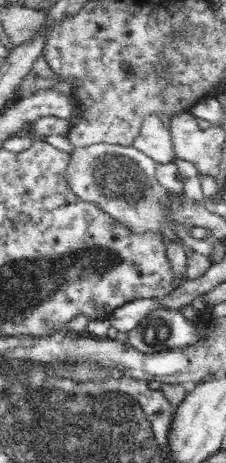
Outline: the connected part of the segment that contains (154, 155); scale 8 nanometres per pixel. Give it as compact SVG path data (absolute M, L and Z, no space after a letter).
M154 115L144 122L141 134L134 140L132 146L150 156L157 163L166 163L176 159L173 140L171 120L164 115Z

